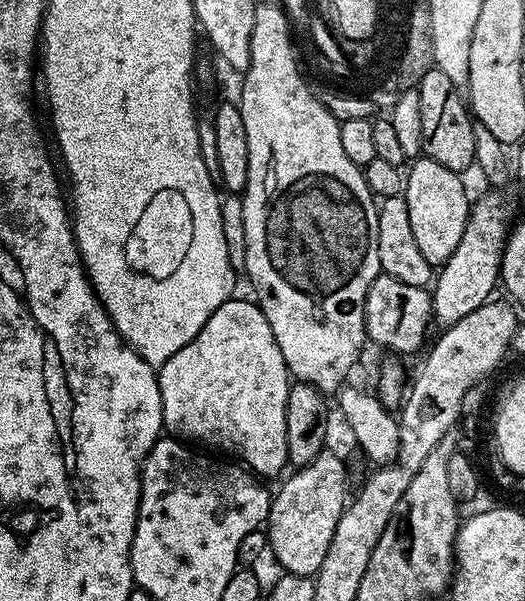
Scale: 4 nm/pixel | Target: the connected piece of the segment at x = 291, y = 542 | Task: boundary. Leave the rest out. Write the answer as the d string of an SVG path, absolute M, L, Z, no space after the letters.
M322 451L308 466L291 471L281 481L278 492L276 488L273 493L268 517L268 552L278 559L283 573L313 577L328 554L328 546L332 546L332 534L347 506L348 495L346 464L330 451Z

